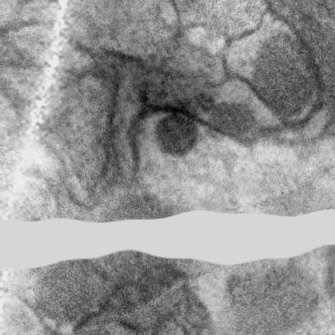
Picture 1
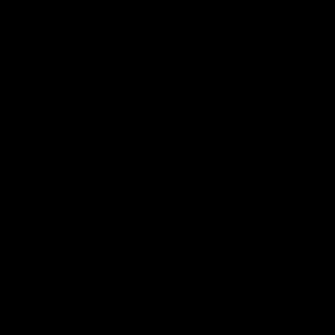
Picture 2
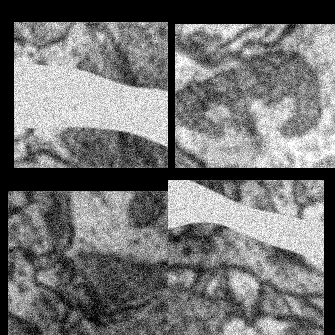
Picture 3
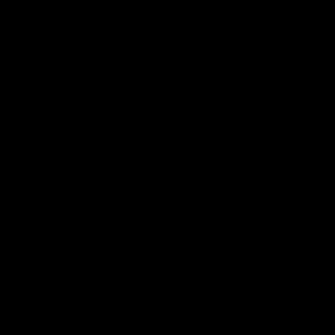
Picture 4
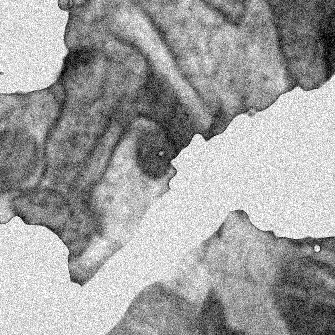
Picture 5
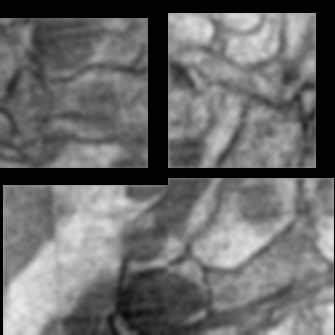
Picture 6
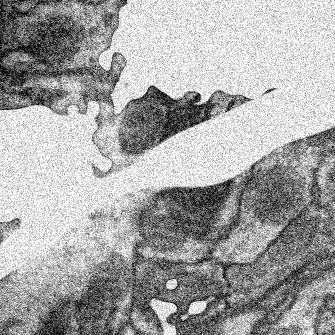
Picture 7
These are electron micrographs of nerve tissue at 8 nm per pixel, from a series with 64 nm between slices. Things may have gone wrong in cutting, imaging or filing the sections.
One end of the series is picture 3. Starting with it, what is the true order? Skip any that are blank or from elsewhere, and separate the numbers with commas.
3, 1, 5, 6, 7

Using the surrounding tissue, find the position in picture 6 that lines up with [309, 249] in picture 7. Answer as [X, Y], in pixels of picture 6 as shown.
[296, 268]

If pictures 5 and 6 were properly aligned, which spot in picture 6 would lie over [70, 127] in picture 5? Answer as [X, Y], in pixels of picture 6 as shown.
[116, 87]

